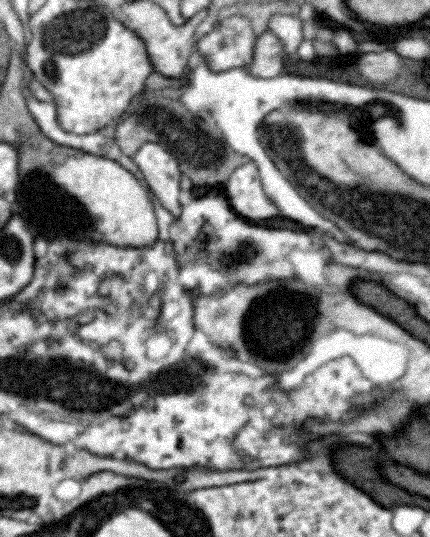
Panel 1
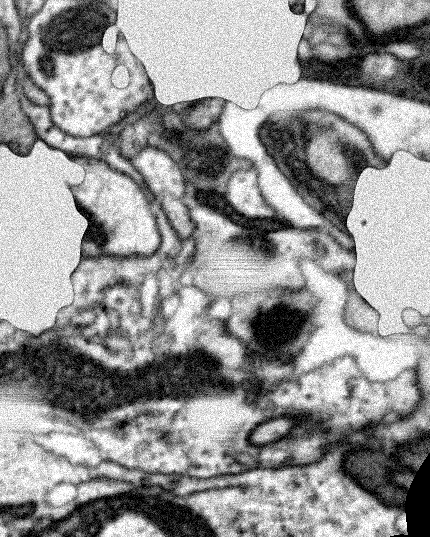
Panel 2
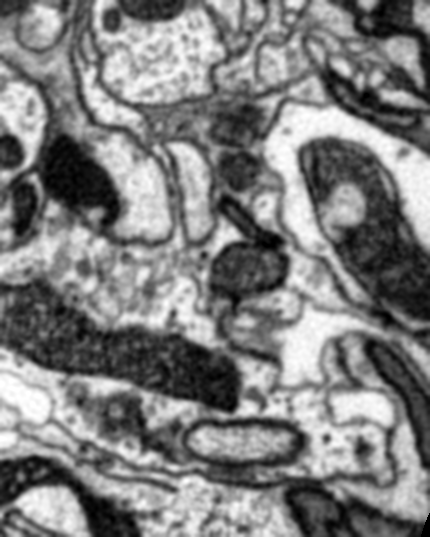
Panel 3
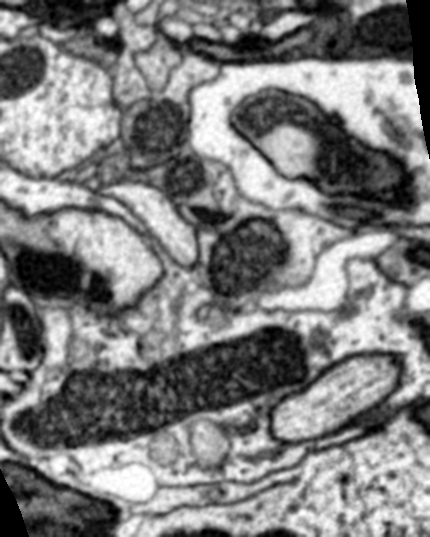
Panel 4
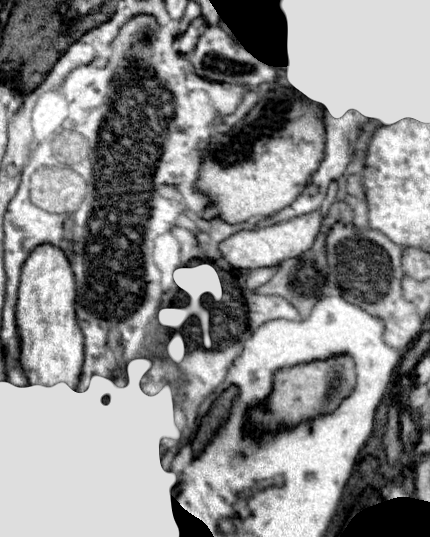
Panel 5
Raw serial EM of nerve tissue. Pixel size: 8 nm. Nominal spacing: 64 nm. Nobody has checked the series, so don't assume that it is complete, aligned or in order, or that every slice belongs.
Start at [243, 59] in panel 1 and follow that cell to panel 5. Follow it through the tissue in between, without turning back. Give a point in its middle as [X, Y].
[422, 294]

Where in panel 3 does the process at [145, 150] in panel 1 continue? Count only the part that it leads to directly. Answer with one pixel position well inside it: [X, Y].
[195, 179]

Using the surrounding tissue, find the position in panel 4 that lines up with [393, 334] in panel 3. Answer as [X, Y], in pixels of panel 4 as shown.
[401, 228]

